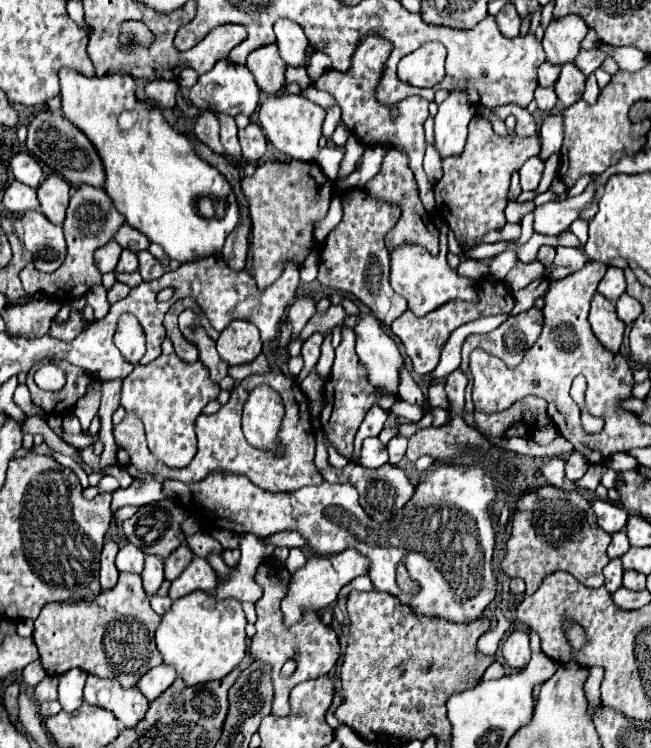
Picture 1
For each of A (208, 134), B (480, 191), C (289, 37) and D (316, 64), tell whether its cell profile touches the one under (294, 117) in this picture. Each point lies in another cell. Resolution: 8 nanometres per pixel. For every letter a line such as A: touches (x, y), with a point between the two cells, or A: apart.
A: apart
B: apart
C: apart
D: apart

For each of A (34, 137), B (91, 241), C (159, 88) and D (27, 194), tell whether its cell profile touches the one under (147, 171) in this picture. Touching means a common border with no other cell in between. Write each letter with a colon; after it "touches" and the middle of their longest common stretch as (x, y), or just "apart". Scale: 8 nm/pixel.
A: touches (91, 142)
B: touches (111, 200)
C: touches (154, 103)
D: apart

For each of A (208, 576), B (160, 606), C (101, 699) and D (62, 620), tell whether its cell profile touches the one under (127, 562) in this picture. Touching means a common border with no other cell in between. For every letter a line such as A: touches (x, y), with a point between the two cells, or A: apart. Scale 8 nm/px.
A: apart
B: apart
C: apart
D: touches (130, 572)

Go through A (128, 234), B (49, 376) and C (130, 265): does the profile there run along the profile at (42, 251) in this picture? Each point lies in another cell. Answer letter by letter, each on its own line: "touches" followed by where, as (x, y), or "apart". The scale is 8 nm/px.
A: apart
B: apart
C: apart

